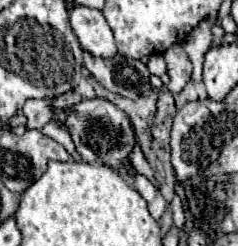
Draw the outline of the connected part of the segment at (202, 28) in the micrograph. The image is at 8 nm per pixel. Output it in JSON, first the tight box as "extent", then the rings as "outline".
{"extent":[182,19,214,83],"outline":[[[204,19],[192,29],[186,37],[186,41],[182,43],[182,47],[186,49],[186,53],[194,65],[194,73],[192,73],[194,83],[202,81],[202,57],[212,44],[212,25],[214,25],[214,19]]]}

